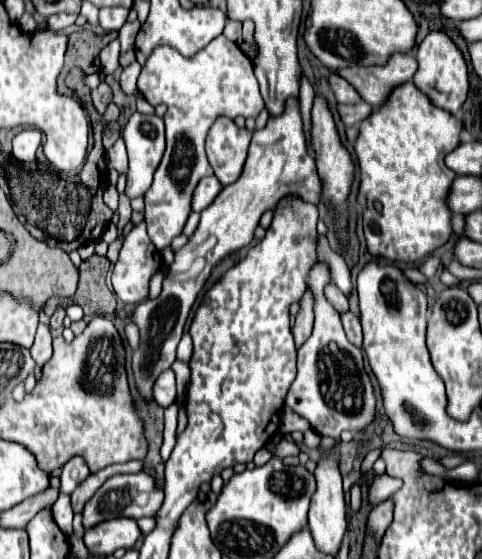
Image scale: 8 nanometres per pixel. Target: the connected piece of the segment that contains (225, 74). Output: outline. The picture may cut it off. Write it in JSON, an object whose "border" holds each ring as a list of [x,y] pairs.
{"border":[[[217,36],[201,52],[191,58],[181,56],[169,46],[159,46],[147,60],[139,76],[139,92],[149,104],[167,104],[165,134],[167,148],[151,188],[145,194],[145,224],[147,234],[157,250],[163,250],[171,240],[181,234],[187,216],[191,214],[191,194],[201,178],[213,174],[213,168],[205,156],[205,136],[217,116],[259,116],[265,108],[259,94],[259,84],[253,74],[253,62],[241,52],[241,48]]]}

